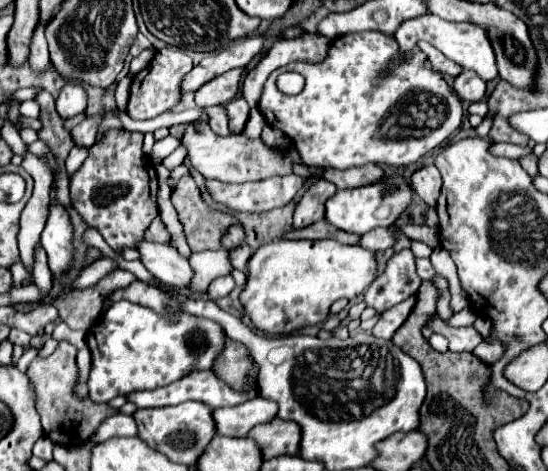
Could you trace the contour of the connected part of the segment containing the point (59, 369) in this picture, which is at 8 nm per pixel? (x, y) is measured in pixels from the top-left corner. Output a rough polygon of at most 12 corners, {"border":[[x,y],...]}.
{"border":[[59,342],[27,370],[45,436],[89,440],[109,404],[79,400],[75,346]]}

